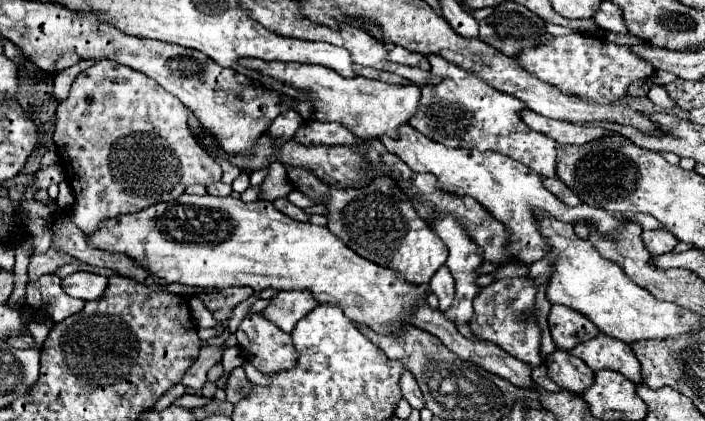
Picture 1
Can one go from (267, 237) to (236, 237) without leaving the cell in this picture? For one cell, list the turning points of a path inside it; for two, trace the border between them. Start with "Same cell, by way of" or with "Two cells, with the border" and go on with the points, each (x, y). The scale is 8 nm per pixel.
Same cell, by way of (251, 236)

